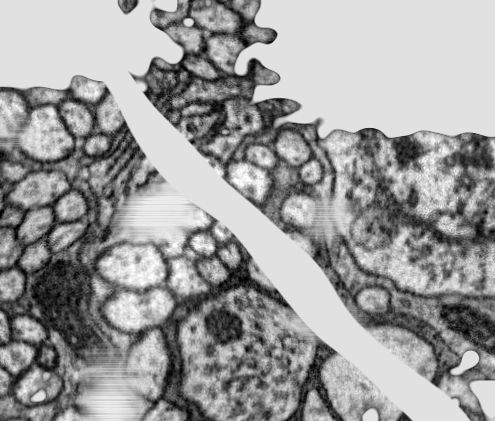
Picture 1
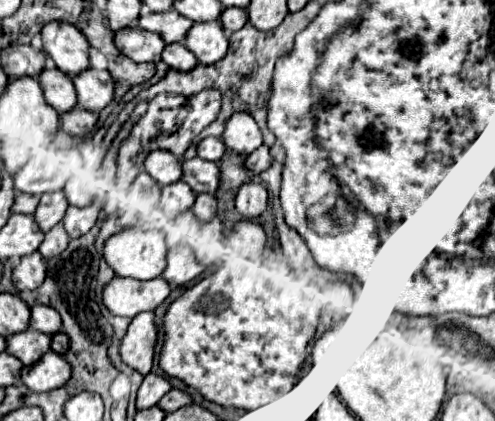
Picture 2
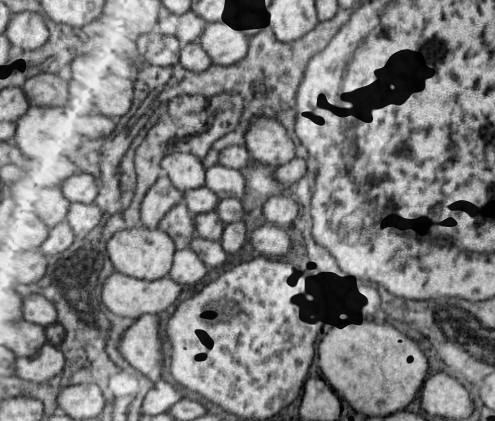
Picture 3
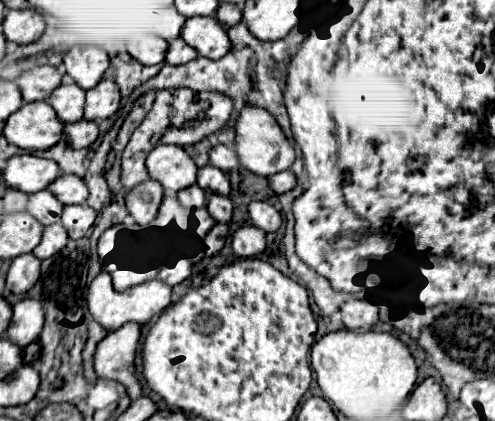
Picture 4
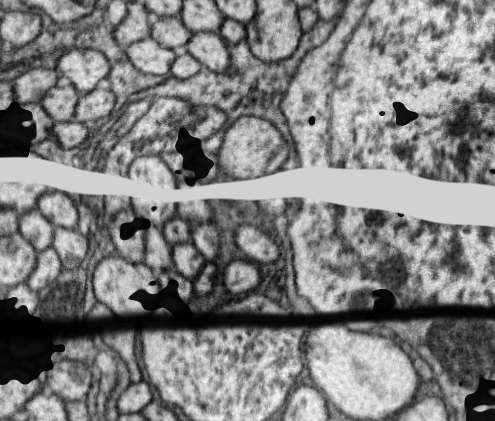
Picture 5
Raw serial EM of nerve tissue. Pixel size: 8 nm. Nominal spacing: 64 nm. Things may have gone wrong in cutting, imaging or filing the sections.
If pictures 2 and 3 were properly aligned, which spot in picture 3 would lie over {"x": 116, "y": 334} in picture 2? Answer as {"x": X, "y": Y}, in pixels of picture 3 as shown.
{"x": 123, "y": 332}

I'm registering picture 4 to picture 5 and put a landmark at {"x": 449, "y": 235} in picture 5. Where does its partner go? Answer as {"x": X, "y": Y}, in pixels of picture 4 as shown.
{"x": 465, "y": 200}

